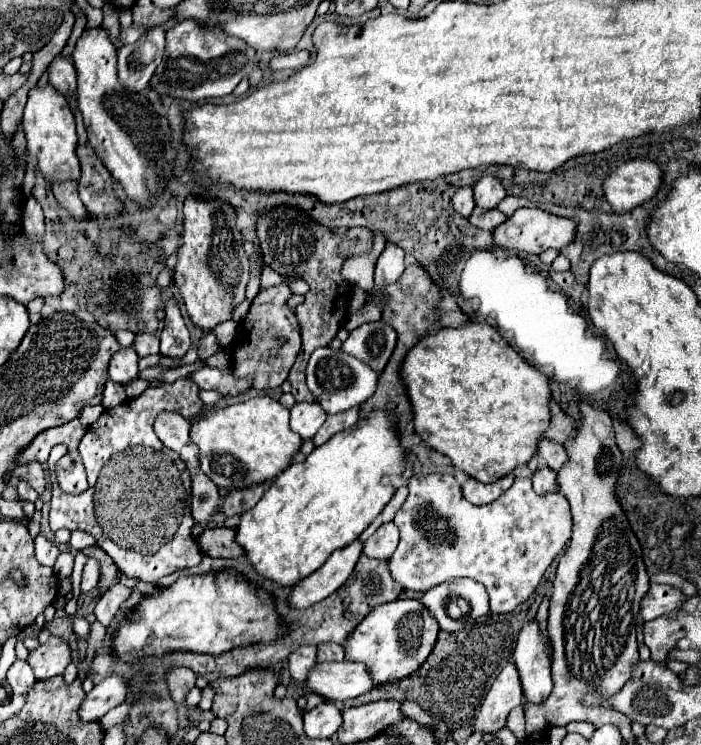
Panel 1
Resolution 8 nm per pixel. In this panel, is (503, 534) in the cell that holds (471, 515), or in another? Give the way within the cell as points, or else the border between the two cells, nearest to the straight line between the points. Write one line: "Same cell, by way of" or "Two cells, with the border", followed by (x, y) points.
Same cell, by way of (484, 519)

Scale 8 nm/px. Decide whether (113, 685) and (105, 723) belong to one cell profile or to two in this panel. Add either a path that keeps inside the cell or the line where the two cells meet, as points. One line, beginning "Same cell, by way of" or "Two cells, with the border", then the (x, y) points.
Two cells, with the border (99, 722), (110, 710), (112, 710), (112, 708), (115, 708), (116, 706), (119, 706), (120, 704), (127, 702), (128, 700)

